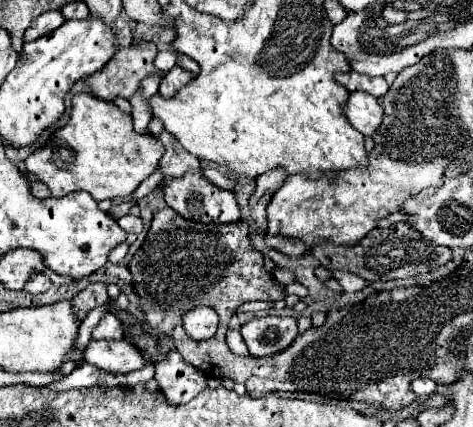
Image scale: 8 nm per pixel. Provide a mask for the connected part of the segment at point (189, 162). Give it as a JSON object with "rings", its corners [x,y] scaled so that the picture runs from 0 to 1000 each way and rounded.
{"rings":[[[342,307],[342,316],[334,316],[334,326],[351,344],[351,358],[347,358],[342,377],[338,377],[342,424],[334,429],[334,443],[342,447],[342,438],[351,433],[351,424],[389,415],[393,405],[423,396],[423,377],[410,363],[402,363],[397,354],[389,354],[385,340],[372,330],[372,321],[359,316],[355,307]]]}

